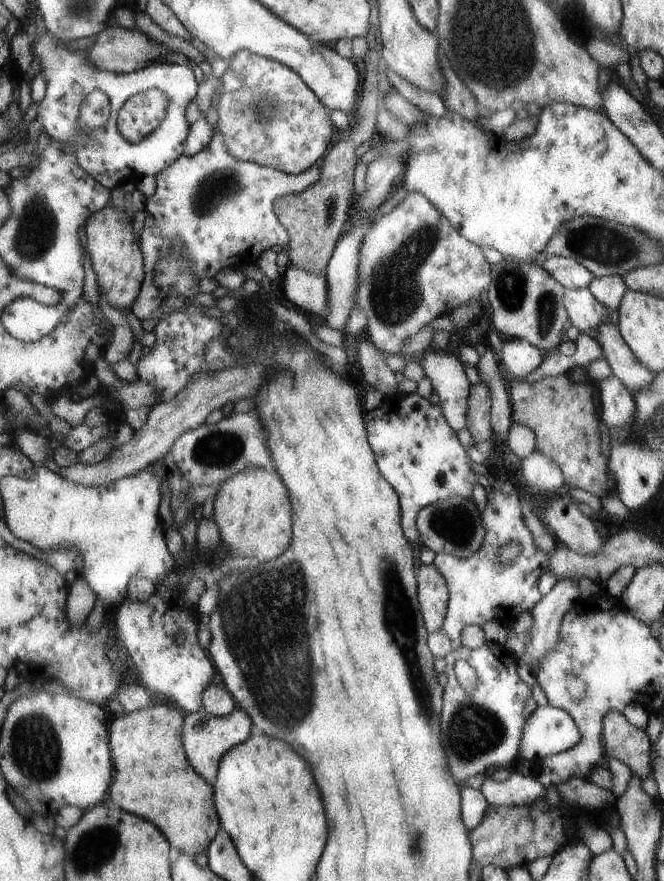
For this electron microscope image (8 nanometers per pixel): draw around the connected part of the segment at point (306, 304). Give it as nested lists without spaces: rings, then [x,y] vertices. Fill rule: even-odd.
[[[290,263],[285,275],[285,294],[292,303],[327,318],[330,312],[326,275],[317,275]]]

